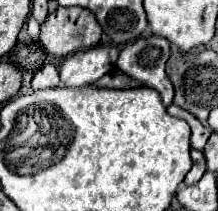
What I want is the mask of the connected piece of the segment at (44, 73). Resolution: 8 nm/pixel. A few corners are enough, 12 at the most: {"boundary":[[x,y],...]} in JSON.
{"boundary":[[55,65],[41,67],[31,79],[33,89],[59,85]]}

